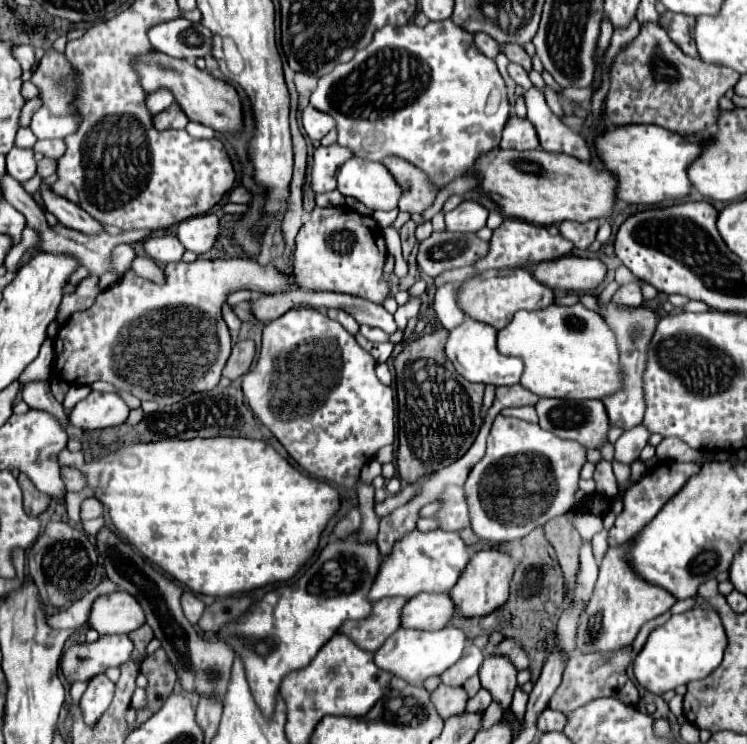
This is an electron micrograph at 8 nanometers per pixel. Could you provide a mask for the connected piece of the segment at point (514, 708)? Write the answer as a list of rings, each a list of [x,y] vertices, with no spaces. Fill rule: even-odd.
[[[517,687],[515,693],[513,693],[513,701],[511,701],[511,713],[513,713],[513,717],[515,717],[519,723],[523,721],[525,705],[527,705],[527,693],[521,691],[521,687]]]

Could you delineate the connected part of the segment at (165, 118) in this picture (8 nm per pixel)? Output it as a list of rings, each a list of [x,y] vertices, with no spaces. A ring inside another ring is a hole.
[[[171,103],[165,111],[155,115],[153,123],[155,123],[157,129],[185,129],[189,119],[177,103]]]

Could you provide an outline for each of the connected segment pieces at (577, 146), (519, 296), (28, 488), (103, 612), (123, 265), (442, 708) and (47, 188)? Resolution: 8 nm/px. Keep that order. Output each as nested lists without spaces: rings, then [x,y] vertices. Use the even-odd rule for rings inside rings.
[[[535,87],[531,91],[525,91],[525,103],[527,119],[535,125],[543,151],[567,153],[579,161],[591,159],[591,151],[585,139],[579,133],[571,131],[567,125],[563,125],[557,115],[553,115],[541,91],[537,91]]]
[[[489,269],[489,271],[483,271],[481,275],[475,275],[475,279],[463,281],[455,297],[457,297],[457,305],[467,317],[487,323],[499,331],[509,323],[509,319],[517,311],[521,309],[535,311],[535,309],[551,305],[555,293],[549,287],[537,283],[533,275],[529,273],[529,269],[501,269],[501,271]]]
[[[19,475],[19,485],[23,489],[23,497],[25,497],[25,511],[31,515],[31,517],[39,517],[43,511],[47,511],[47,507],[51,505],[53,497],[51,495],[45,495],[41,493],[31,479],[27,479],[27,475]]]
[[[115,591],[111,595],[101,595],[93,601],[87,627],[95,629],[99,635],[131,633],[135,627],[145,623],[143,609],[135,603],[135,597],[125,591]]]
[[[117,245],[113,249],[113,271],[117,275],[123,275],[133,259],[135,259],[135,251],[131,251],[127,245]]]
[[[441,683],[433,693],[431,693],[431,701],[435,703],[435,709],[439,711],[439,715],[443,719],[447,719],[449,715],[457,715],[461,711],[465,711],[465,703],[467,703],[467,693],[463,691],[463,687],[449,687],[445,683]]]
[[[41,185],[39,191],[43,195],[47,211],[53,213],[63,227],[69,227],[69,229],[85,233],[85,235],[99,235],[101,231],[105,231],[105,227],[101,223],[97,223],[91,215],[87,215],[81,207],[77,207],[75,203],[63,199],[63,197],[55,197],[55,193],[51,191],[51,185]]]

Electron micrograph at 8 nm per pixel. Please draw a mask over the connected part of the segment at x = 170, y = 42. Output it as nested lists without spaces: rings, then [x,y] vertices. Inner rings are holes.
[[[183,17],[151,27],[149,39],[157,51],[171,57],[211,57],[211,31],[205,25],[193,23]]]

